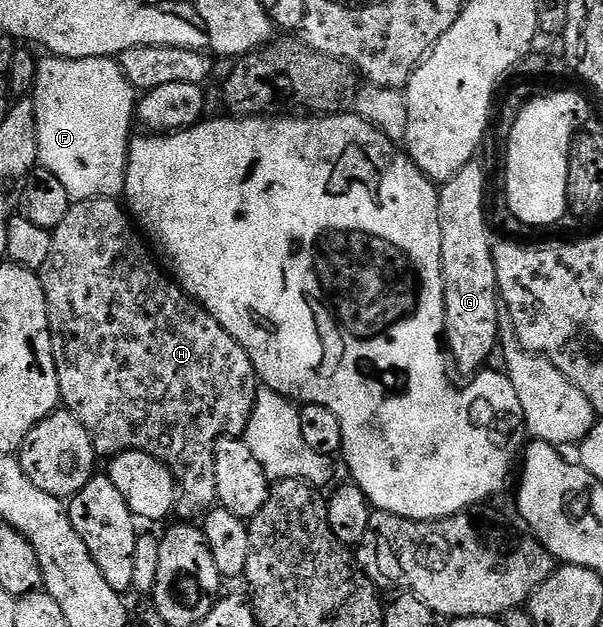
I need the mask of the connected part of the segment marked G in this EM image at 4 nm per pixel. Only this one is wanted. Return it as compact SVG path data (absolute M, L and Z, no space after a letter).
M473 160L466 168L462 168L462 172L458 172L454 180L443 183L438 193L442 228L446 350L455 369L457 366L462 373L472 376L487 363L484 361L495 350L497 353L498 343L501 341L502 303L500 290L496 287L496 269L492 255L494 238L488 235L488 218L484 215L488 178L479 166L479 161Z

